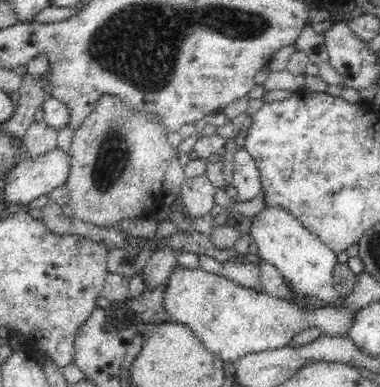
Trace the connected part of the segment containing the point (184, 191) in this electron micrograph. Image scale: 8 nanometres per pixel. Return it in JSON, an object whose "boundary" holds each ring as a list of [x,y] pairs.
{"boundary":[[[207,176],[187,179],[180,186],[181,205],[187,216],[200,218],[210,214],[214,206],[214,195],[217,189]]]}

